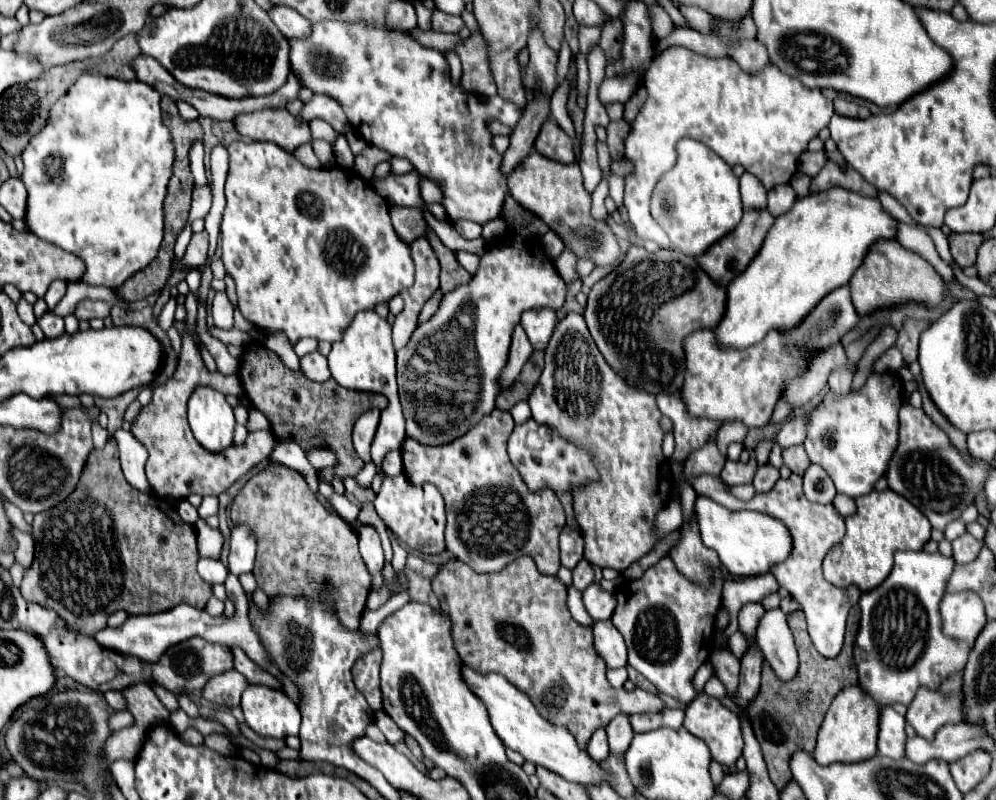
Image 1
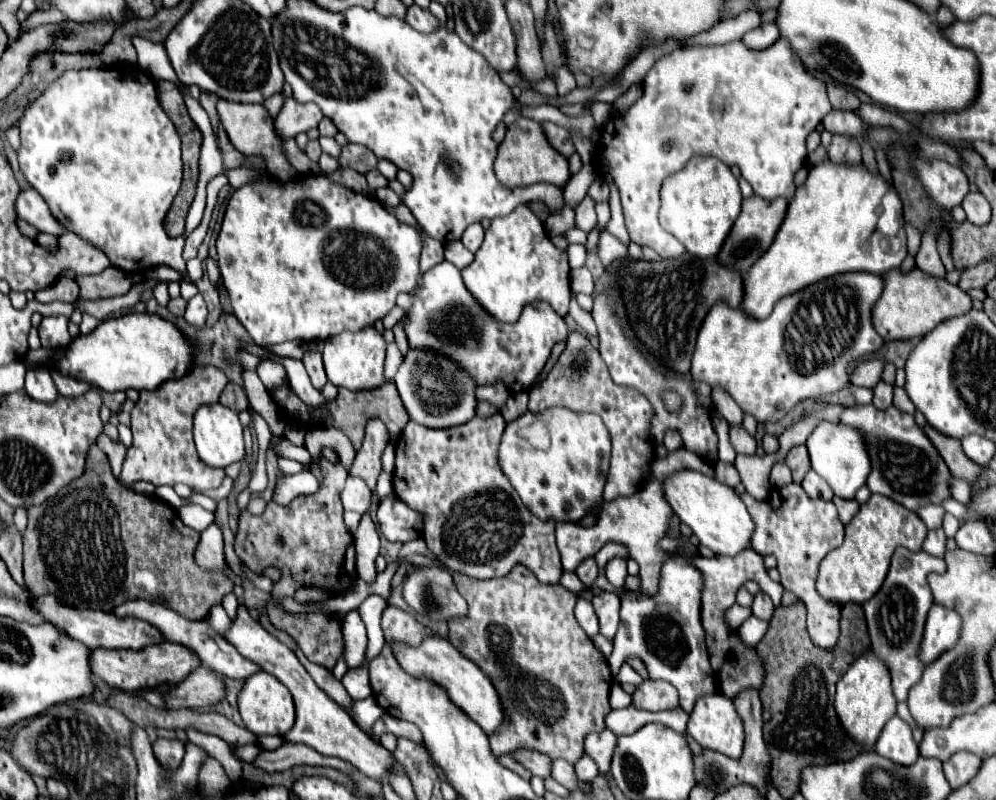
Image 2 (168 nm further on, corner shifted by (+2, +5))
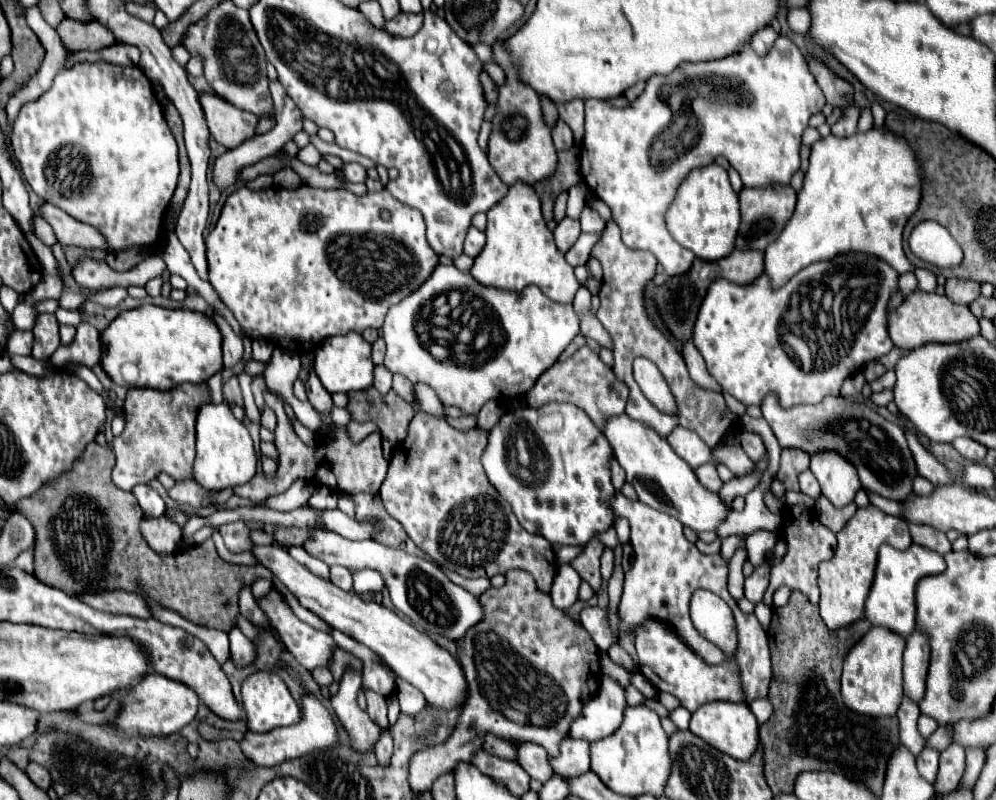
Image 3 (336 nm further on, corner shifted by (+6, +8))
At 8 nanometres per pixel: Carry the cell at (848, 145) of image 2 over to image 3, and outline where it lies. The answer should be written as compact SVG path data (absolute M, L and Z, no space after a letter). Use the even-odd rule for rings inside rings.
M849 106L849 108L845 108L845 114L843 114L843 118L839 120L839 122L835 122L833 124L833 134L835 136L839 136L839 138L849 138L849 136L853 136L855 132L857 132L857 120L859 120L859 108L857 106Z

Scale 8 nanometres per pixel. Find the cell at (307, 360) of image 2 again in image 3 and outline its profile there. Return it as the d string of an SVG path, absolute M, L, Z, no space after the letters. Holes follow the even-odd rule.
M311 368L309 370L309 376L307 376L307 396L309 396L309 402L315 406L315 410L319 410L321 414L323 414L323 428L327 426L327 424L331 424L331 418L329 418L329 410L331 410L331 406L333 406L333 402L331 402L331 394L323 388L323 384L321 384L321 380L317 378L317 374L315 374L315 370Z

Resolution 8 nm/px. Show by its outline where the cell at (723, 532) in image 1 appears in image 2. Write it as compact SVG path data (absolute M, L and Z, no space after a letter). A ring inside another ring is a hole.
M683 469L681 473L675 471L663 479L663 495L679 521L689 525L699 543L709 547L715 555L733 557L751 545L753 519L749 517L745 503L741 503L739 495L731 487L721 485L697 471Z

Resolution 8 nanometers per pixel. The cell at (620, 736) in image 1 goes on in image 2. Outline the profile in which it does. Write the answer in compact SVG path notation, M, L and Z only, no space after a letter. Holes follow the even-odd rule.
M605 729L601 733L587 735L587 739L585 739L585 755L589 755L597 763L599 775L605 775L609 771L615 745L617 745L617 737L609 729Z

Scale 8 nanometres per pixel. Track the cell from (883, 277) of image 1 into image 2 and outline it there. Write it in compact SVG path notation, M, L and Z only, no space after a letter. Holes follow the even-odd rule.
M913 267L911 273L901 273L895 269L883 277L885 289L873 307L873 327L885 341L909 341L913 337L923 337L945 319L965 315L965 311L971 311L973 307L971 297L957 285L949 285L945 279L931 279L917 267Z

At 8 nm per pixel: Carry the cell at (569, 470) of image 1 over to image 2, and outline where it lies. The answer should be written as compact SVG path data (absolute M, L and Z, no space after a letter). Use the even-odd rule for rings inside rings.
M555 407L539 415L525 413L523 417L507 423L499 445L497 463L533 515L555 523L579 523L585 515L601 509L603 487L609 473L609 455L609 431L597 415L577 415L575 411ZM533 421L543 421L549 427L549 449L535 449L525 437L523 429Z

